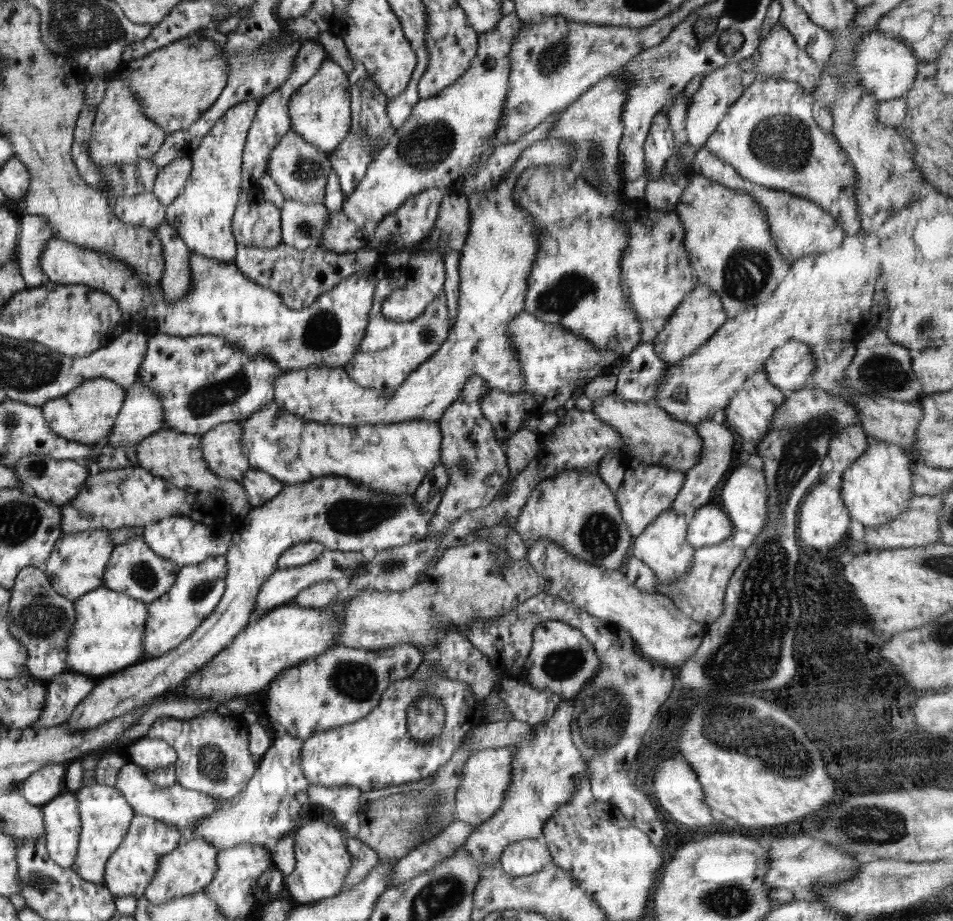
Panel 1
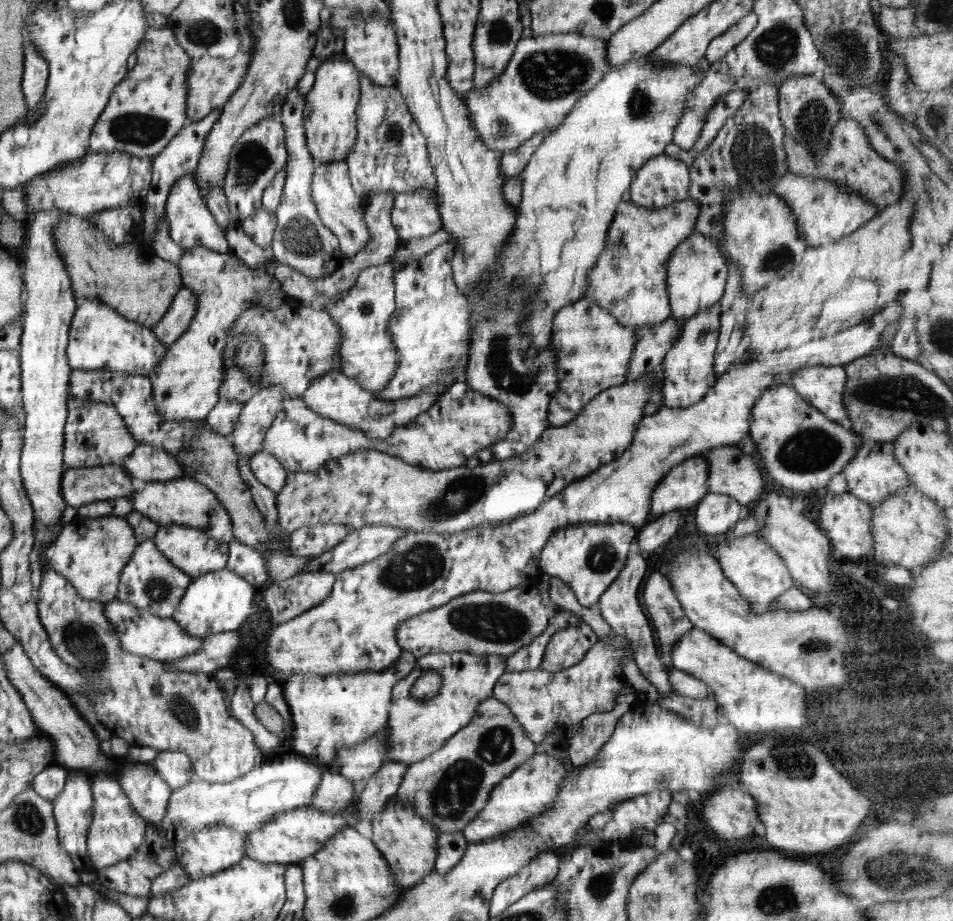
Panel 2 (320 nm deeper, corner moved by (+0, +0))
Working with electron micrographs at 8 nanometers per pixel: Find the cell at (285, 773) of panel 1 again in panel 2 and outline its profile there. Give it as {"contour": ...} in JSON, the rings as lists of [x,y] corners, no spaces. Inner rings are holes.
{"contour":[[[322,773],[309,807],[313,810],[336,812],[343,810],[355,798],[350,780],[337,773]]]}

